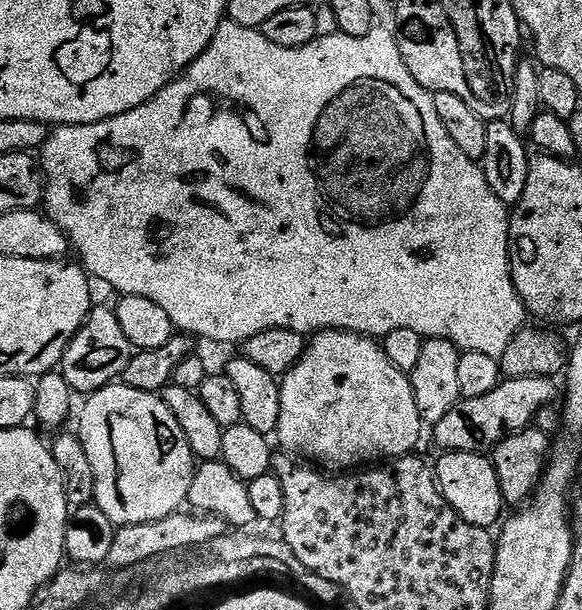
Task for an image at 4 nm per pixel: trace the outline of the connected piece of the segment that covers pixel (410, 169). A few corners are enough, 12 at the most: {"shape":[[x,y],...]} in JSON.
{"shape":[[226,19],[50,131],[44,211],[178,333],[526,327],[396,35]]}

